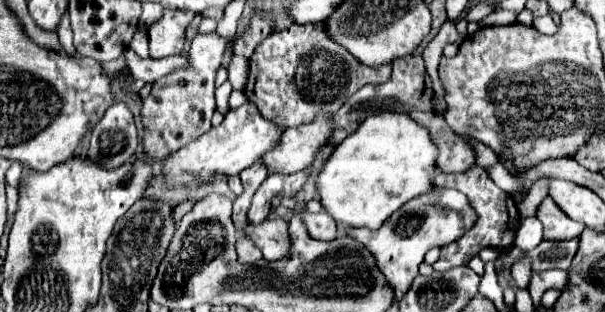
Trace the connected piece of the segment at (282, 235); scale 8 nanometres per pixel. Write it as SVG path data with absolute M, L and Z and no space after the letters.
M272 218L264 220L262 224L250 224L246 226L246 238L252 238L256 246L264 252L264 258L268 262L288 258L292 240L290 240L290 230L288 222L284 218Z

